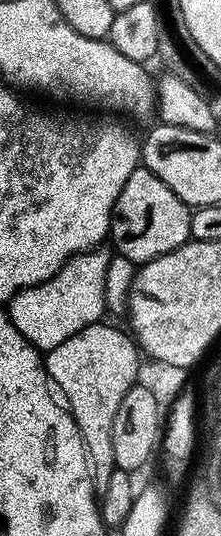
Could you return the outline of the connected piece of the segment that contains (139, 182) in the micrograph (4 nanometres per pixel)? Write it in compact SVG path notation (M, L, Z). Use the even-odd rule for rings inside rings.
M139 166L130 173L126 185L122 185L122 193L118 193L118 201L112 210L112 229L110 232L110 243L113 243L115 254L126 257L134 265L149 263L152 259L162 257L166 253L178 250L183 243L190 239L190 217L192 211L168 186L162 185L154 173L146 166Z

